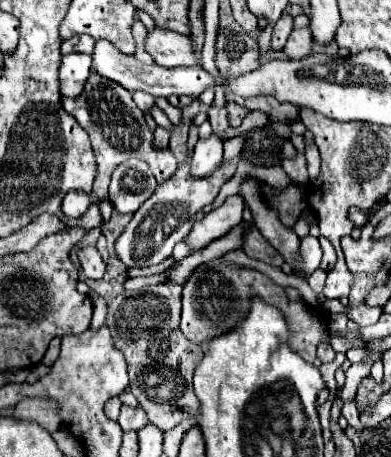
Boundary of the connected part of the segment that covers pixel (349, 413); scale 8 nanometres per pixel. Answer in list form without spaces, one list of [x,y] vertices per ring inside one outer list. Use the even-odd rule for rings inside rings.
[[[351,399],[351,401],[345,401],[343,405],[343,417],[349,421],[351,427],[355,429],[365,429],[359,421],[359,407],[357,407],[357,399]]]

